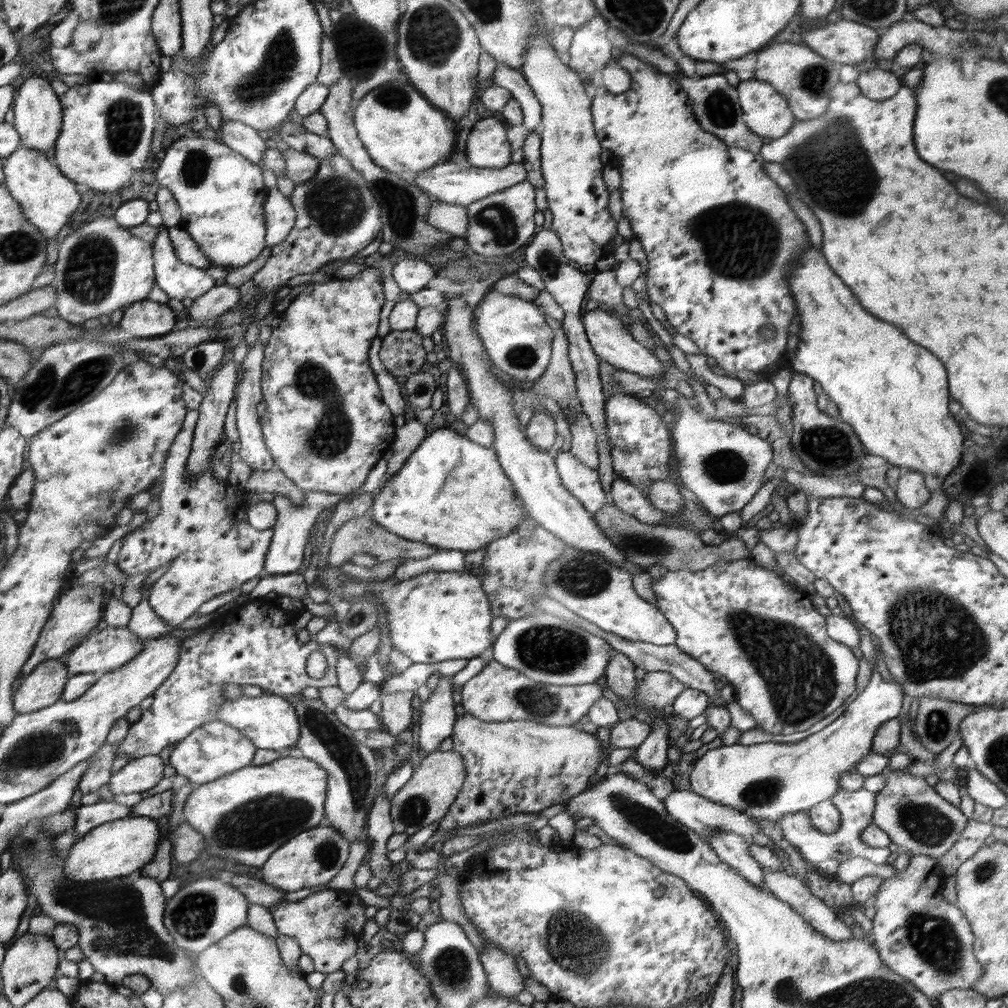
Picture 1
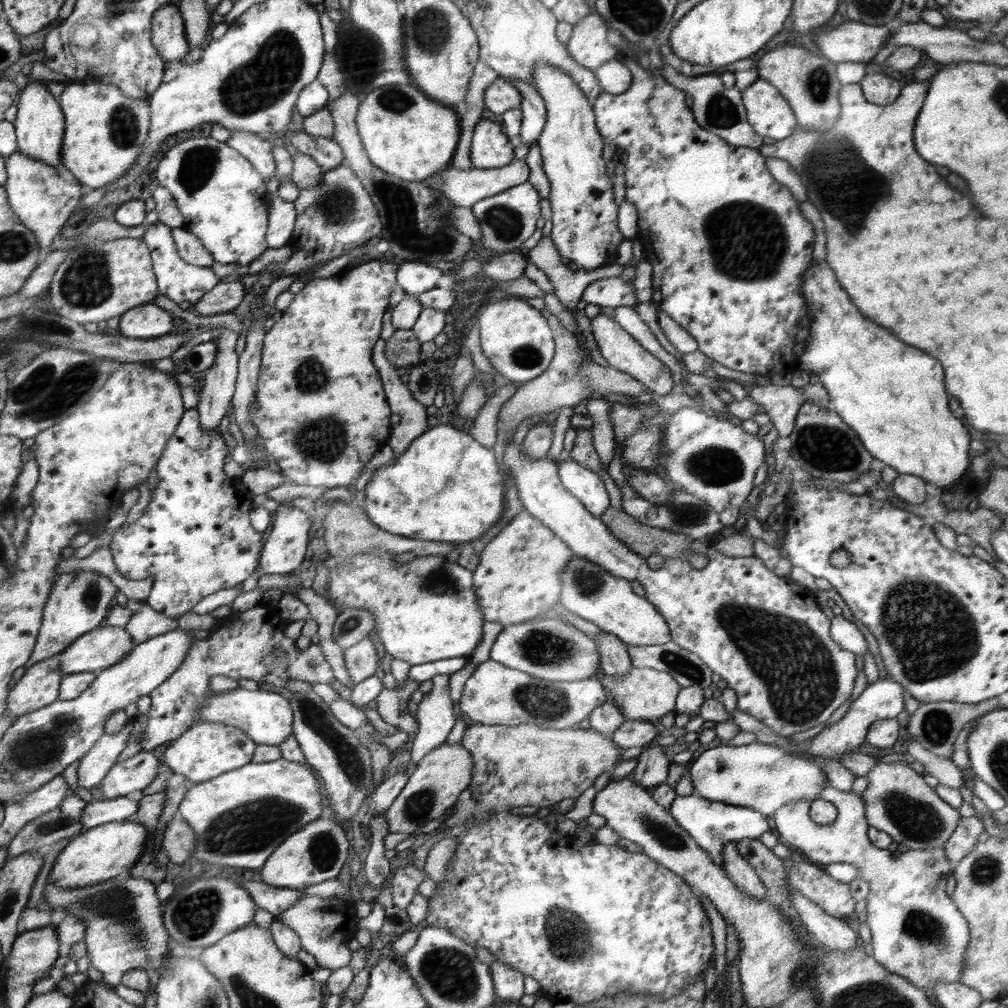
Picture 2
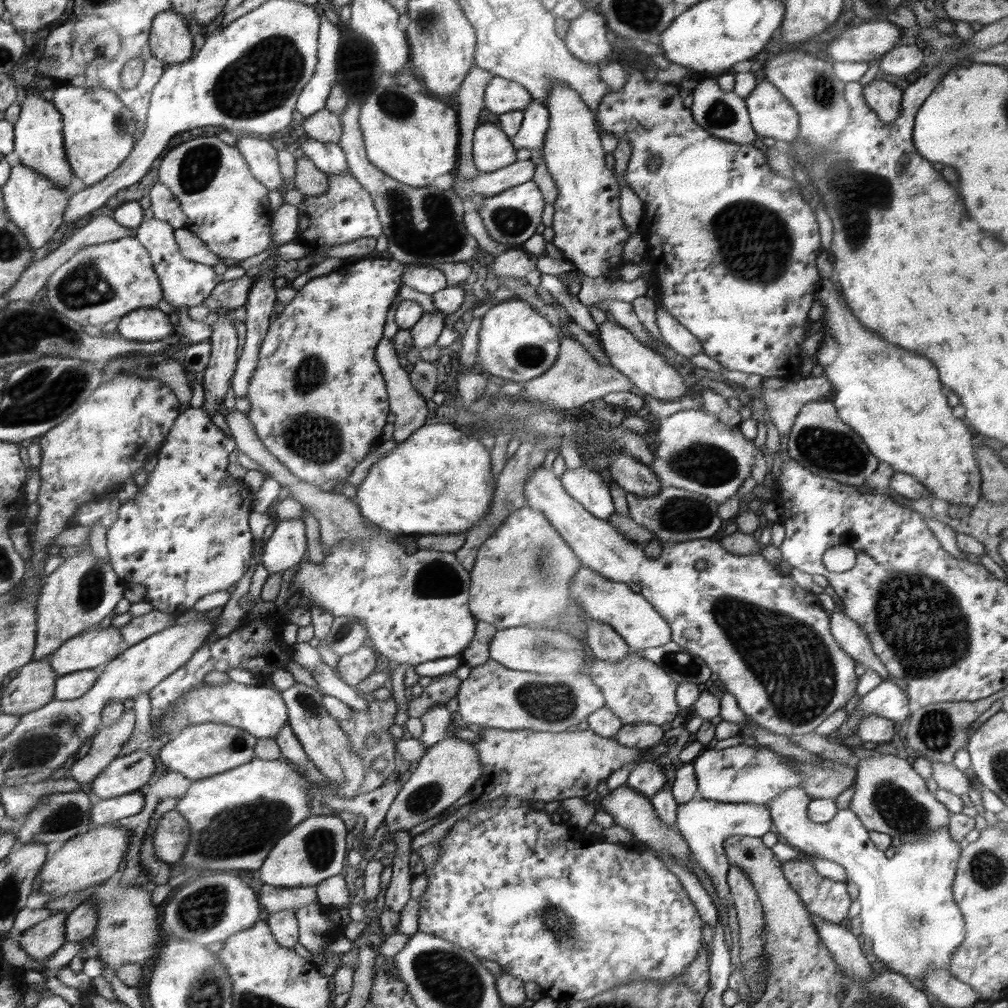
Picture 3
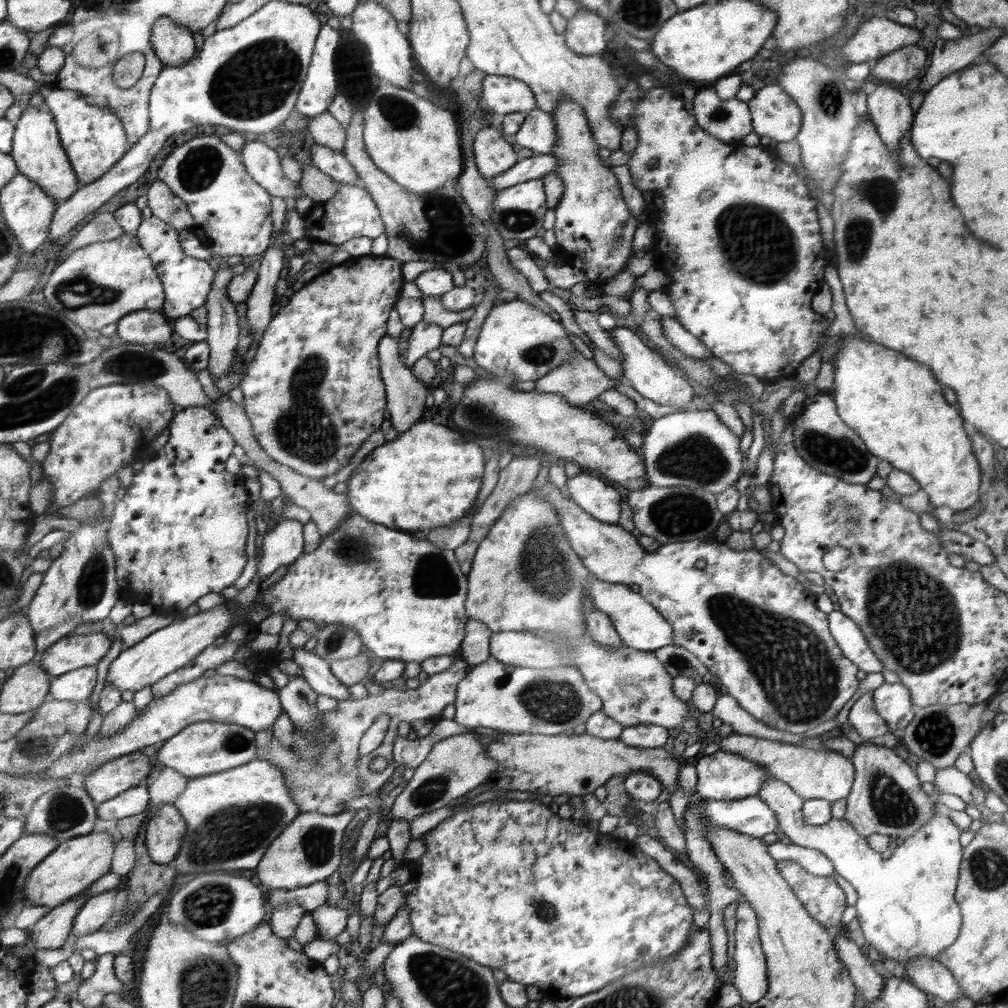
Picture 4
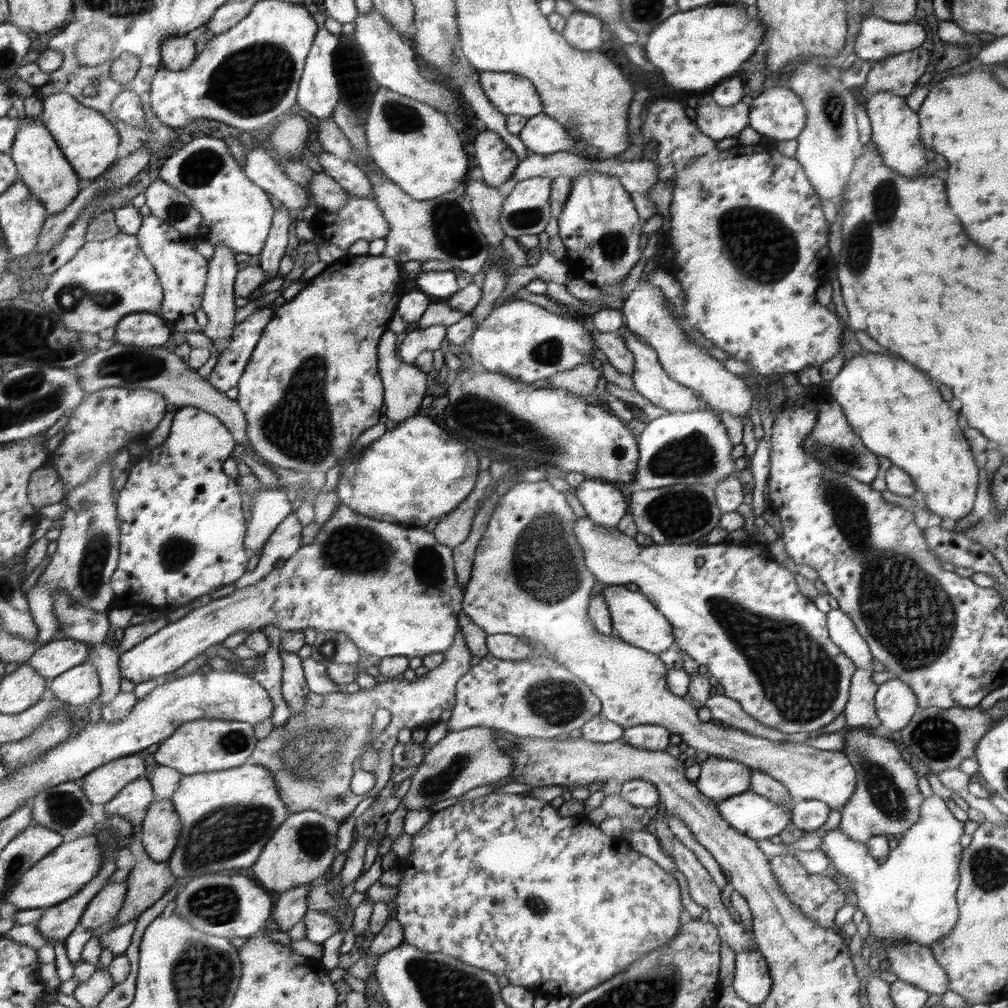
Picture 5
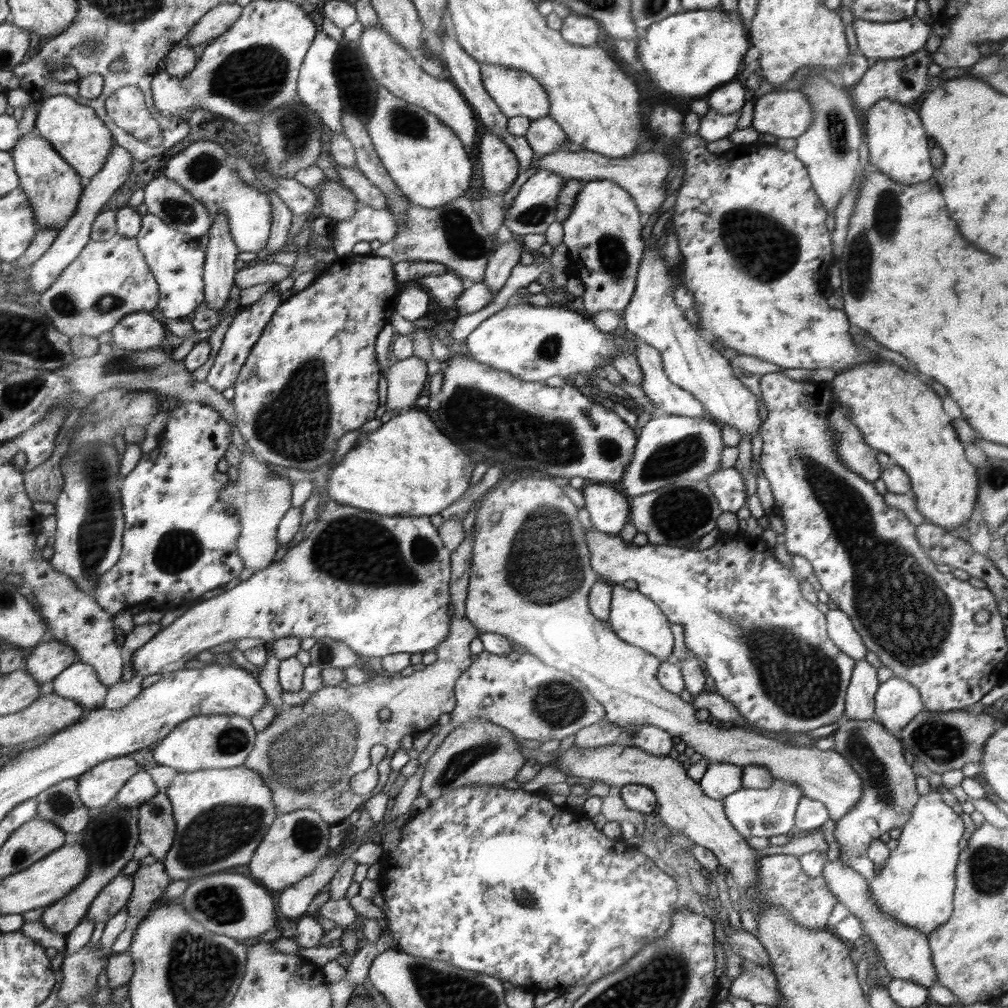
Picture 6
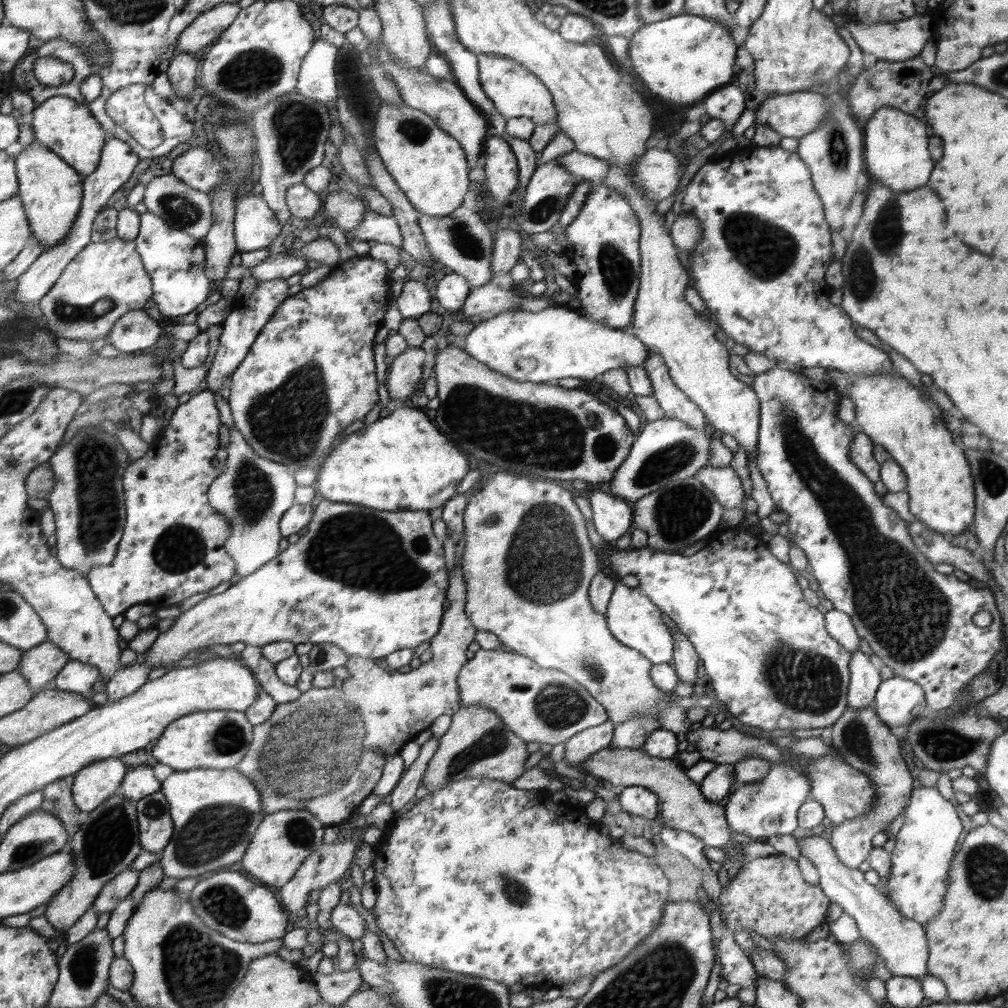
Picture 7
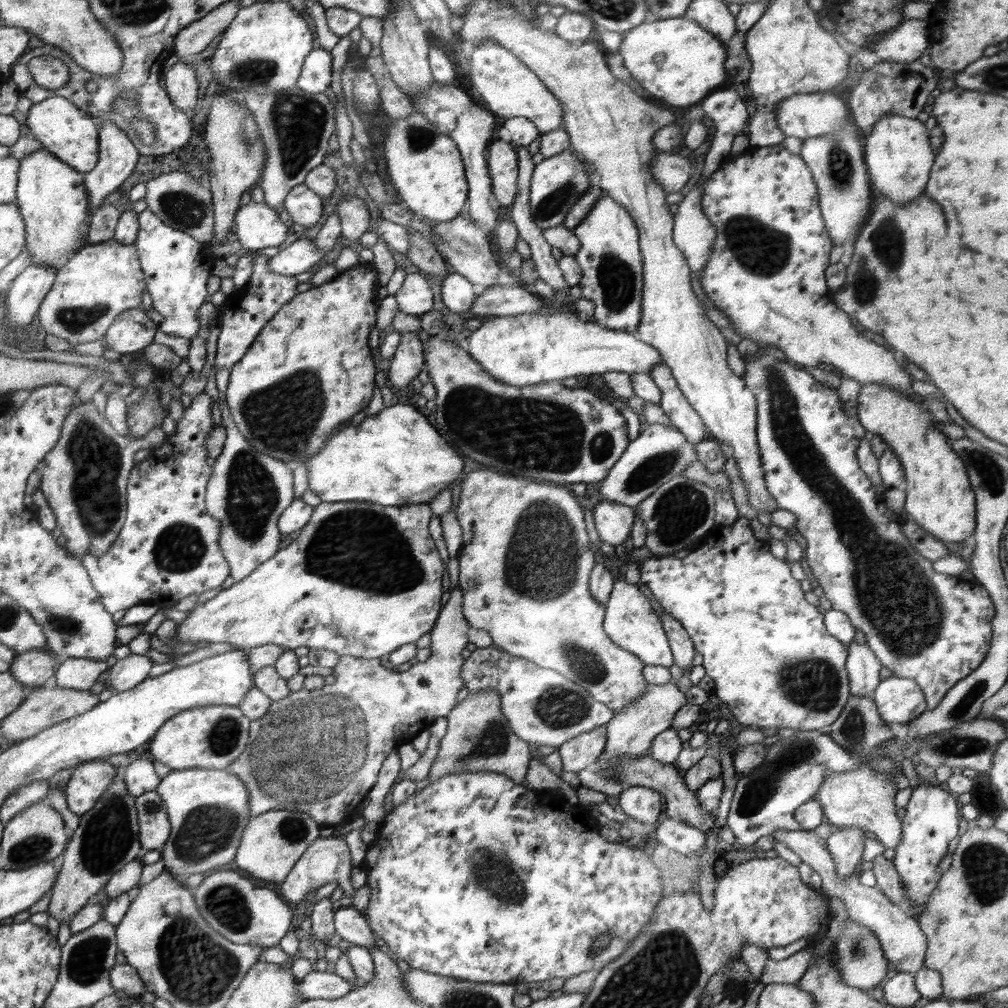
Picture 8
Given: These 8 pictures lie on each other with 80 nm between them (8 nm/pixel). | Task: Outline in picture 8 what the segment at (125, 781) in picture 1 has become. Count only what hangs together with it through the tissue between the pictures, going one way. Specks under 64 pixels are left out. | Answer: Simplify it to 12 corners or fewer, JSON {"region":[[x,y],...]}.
{"region":[[105,761],[72,771],[66,804],[78,816],[92,810],[120,769]]}

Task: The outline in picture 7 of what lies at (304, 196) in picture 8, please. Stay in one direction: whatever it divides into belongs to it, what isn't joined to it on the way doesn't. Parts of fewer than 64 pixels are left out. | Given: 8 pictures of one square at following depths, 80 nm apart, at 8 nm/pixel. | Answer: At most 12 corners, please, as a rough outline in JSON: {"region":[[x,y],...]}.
{"region":[[303,182],[287,188],[291,216],[310,220],[323,205],[323,195]]}

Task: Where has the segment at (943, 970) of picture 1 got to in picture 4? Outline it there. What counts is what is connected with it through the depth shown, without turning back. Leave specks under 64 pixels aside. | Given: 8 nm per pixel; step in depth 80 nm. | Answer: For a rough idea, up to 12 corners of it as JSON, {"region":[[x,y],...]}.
{"region":[[768,779],[782,838],[854,887],[867,946],[907,964],[958,938],[962,832],[933,816],[884,859]]}

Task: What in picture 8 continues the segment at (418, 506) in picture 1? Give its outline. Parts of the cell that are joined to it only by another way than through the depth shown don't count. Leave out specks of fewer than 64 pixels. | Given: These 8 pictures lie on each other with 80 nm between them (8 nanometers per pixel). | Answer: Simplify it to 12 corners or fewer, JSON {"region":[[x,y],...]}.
{"region":[[419,408],[346,426],[308,467],[322,502],[429,504],[464,462]]}

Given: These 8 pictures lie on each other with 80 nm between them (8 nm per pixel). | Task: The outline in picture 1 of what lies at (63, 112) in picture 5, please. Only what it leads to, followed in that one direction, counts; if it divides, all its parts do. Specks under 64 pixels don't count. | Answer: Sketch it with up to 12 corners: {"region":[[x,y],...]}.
{"region":[[92,80],[62,95],[58,168],[94,192],[142,170],[146,89]]}

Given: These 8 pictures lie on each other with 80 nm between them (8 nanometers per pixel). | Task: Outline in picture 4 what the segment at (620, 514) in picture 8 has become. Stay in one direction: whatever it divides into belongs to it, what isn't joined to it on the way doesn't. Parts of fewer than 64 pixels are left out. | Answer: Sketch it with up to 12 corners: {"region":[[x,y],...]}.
{"region":[[582,471],[566,481],[571,500],[602,522],[620,514],[618,490]]}

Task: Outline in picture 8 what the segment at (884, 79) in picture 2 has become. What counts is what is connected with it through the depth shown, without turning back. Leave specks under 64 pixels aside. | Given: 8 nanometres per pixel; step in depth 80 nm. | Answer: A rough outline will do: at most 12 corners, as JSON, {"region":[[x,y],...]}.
{"region":[[882,115],[863,137],[871,184],[908,204],[935,156],[917,118]]}

